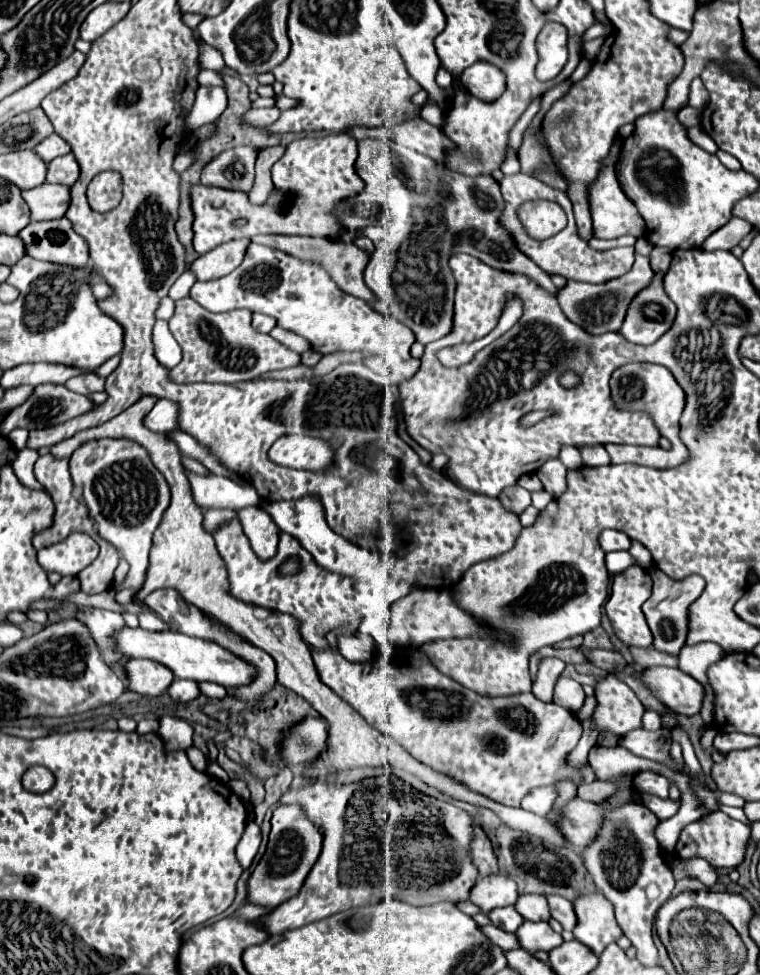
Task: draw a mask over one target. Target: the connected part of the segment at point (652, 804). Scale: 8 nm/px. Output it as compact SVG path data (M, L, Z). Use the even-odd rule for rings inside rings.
M641 794L641 804L645 804L649 810L653 810L659 816L659 820L675 816L681 806L679 800L661 800L657 796L647 796L647 794Z

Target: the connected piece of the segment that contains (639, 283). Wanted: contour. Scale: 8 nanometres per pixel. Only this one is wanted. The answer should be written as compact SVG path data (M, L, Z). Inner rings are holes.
M645 236L637 238L635 242L635 264L633 268L621 276L621 278L613 278L605 284L587 284L587 282L577 282L577 280L568 280L564 288L557 292L558 303L565 312L565 316L575 322L577 326L581 326L583 330L591 332L591 334L603 334L603 332L611 332L611 330L619 330L623 316L627 312L629 300L633 300L635 292L641 290L653 276L653 270L649 266L649 260L645 256L649 256L649 252L653 250L653 244L649 244L649 240ZM643 254L643 256L639 256ZM615 300L625 300L623 304L611 304Z

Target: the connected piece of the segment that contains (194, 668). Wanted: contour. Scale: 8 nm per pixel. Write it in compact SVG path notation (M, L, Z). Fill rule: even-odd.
M123 626L121 630L115 632L113 638L115 638L115 648L125 656L121 659L121 664L127 662L126 658L147 658L147 660L155 660L155 662L167 666L175 674L175 678L189 678L195 682L201 682L201 680L217 682L217 684L225 686L227 690L249 684L255 678L253 666L239 660L229 650L225 650L213 642L201 640L201 638L185 636L181 632L171 632L171 630L151 632L151 630L143 630L141 626L139 628ZM227 680L231 680L231 682L227 682Z

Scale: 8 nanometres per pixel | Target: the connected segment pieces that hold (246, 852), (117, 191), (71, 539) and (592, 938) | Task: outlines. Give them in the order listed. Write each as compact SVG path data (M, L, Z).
M251 820L251 822L247 822L245 832L243 832L243 836L241 836L241 842L239 842L239 846L237 846L237 860L241 860L241 866L243 866L243 868L249 868L249 866L251 866L251 862L253 862L253 858L255 858L255 854L257 854L259 844L261 844L261 830L259 830L259 826Z
M107 170L97 174L87 190L87 198L93 210L97 212L107 212L113 210L119 204L121 198L121 190L123 190L123 178L121 174Z
M73 532L65 540L41 548L37 552L37 560L47 572L59 572L61 576L75 576L95 560L97 552L99 546L89 536Z
M601 892L579 896L573 906L577 914L577 926L573 928L575 940L591 948L593 954L599 956L605 946L621 938L621 928L613 916L613 906Z

